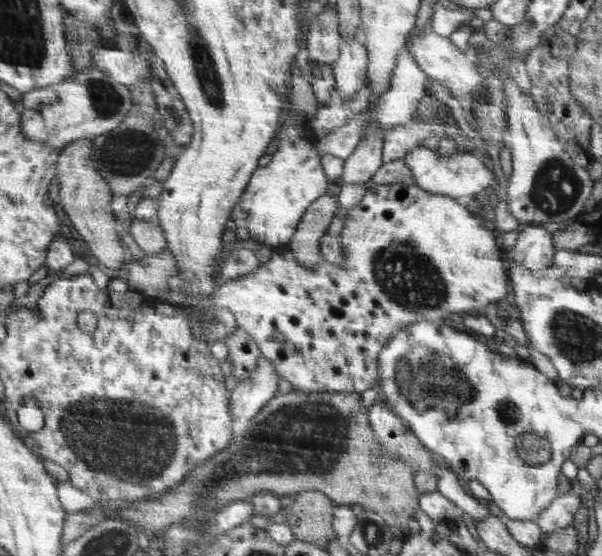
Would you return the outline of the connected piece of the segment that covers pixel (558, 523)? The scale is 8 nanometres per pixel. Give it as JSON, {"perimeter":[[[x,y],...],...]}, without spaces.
{"perimeter":[[[576,492],[564,493],[556,500],[553,500],[541,516],[533,520],[536,524],[544,529],[544,538],[548,535],[558,532],[561,528],[573,524],[572,516],[582,505],[582,496]]]}

